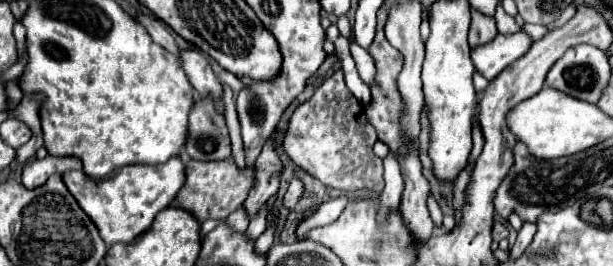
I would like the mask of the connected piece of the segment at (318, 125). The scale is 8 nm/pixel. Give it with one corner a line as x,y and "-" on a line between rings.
339,70
295,110
283,140
283,148
297,166
307,170
325,186
343,192
369,190
373,194
379,194
383,190
383,180
381,158
373,154
375,142
377,132
365,120
365,106
349,92
343,80
343,72

